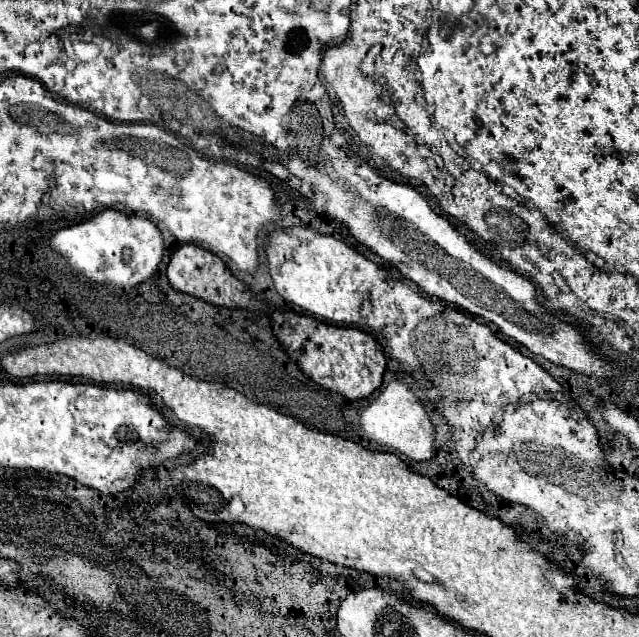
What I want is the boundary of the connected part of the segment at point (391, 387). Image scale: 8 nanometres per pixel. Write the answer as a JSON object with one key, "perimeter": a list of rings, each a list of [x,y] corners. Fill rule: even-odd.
{"perimeter":[[[398,380],[390,382],[378,394],[378,398],[362,412],[360,424],[362,424],[362,430],[376,444],[390,446],[390,448],[398,450],[400,454],[404,454],[404,456],[408,456],[410,460],[416,460],[416,462],[432,458],[432,452],[434,452],[434,424],[430,422],[422,402],[412,394],[408,384],[404,384],[404,382],[398,382]]]}

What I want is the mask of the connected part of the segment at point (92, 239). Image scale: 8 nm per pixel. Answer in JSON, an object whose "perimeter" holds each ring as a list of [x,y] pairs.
{"perimeter":[[[104,210],[80,224],[58,230],[52,238],[52,248],[60,252],[78,274],[92,282],[136,286],[150,278],[158,268],[164,252],[164,238],[158,226],[148,218]]]}

